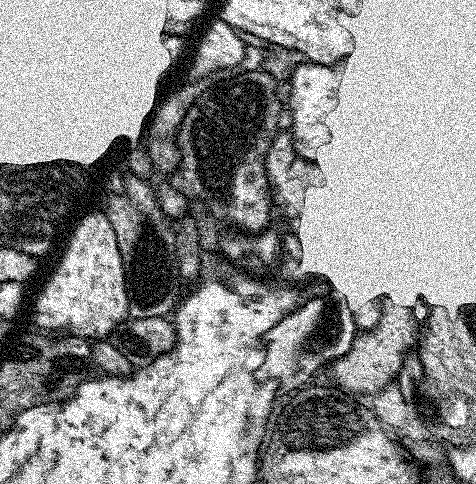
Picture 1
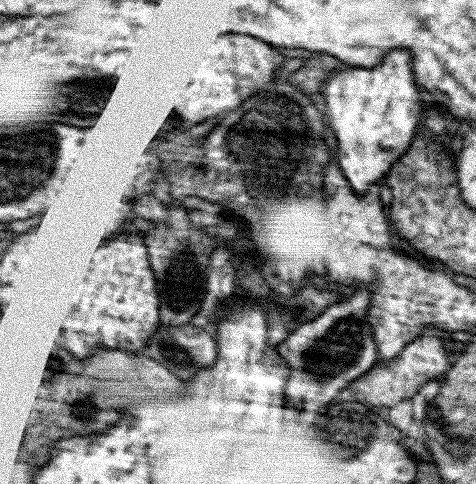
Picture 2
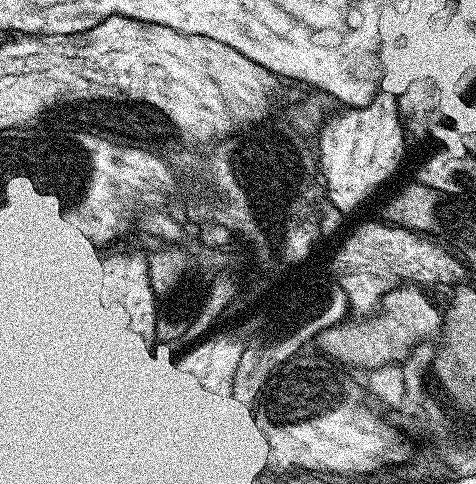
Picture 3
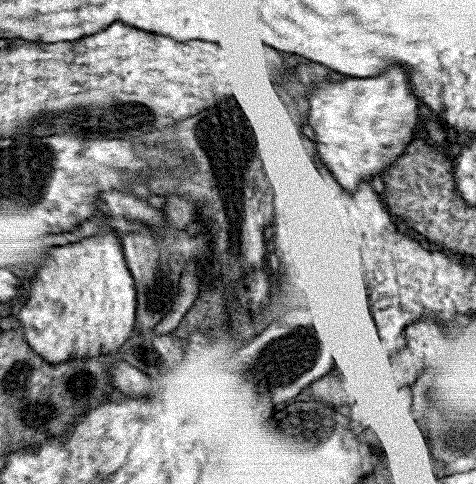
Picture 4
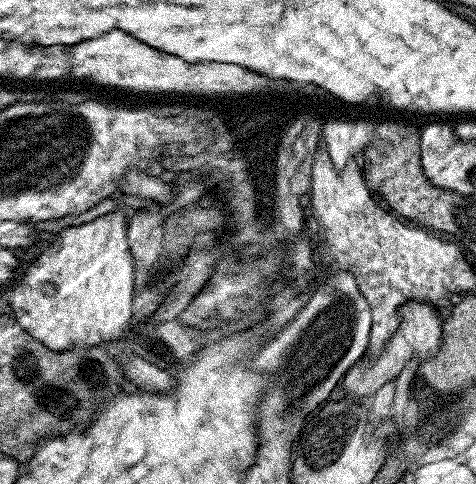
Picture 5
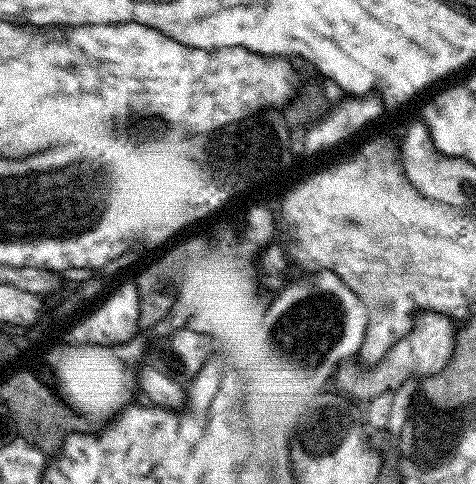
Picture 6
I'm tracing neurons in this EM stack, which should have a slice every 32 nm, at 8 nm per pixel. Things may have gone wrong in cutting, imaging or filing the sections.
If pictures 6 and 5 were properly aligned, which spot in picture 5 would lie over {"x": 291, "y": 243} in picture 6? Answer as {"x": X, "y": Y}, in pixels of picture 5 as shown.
{"x": 319, "y": 244}

